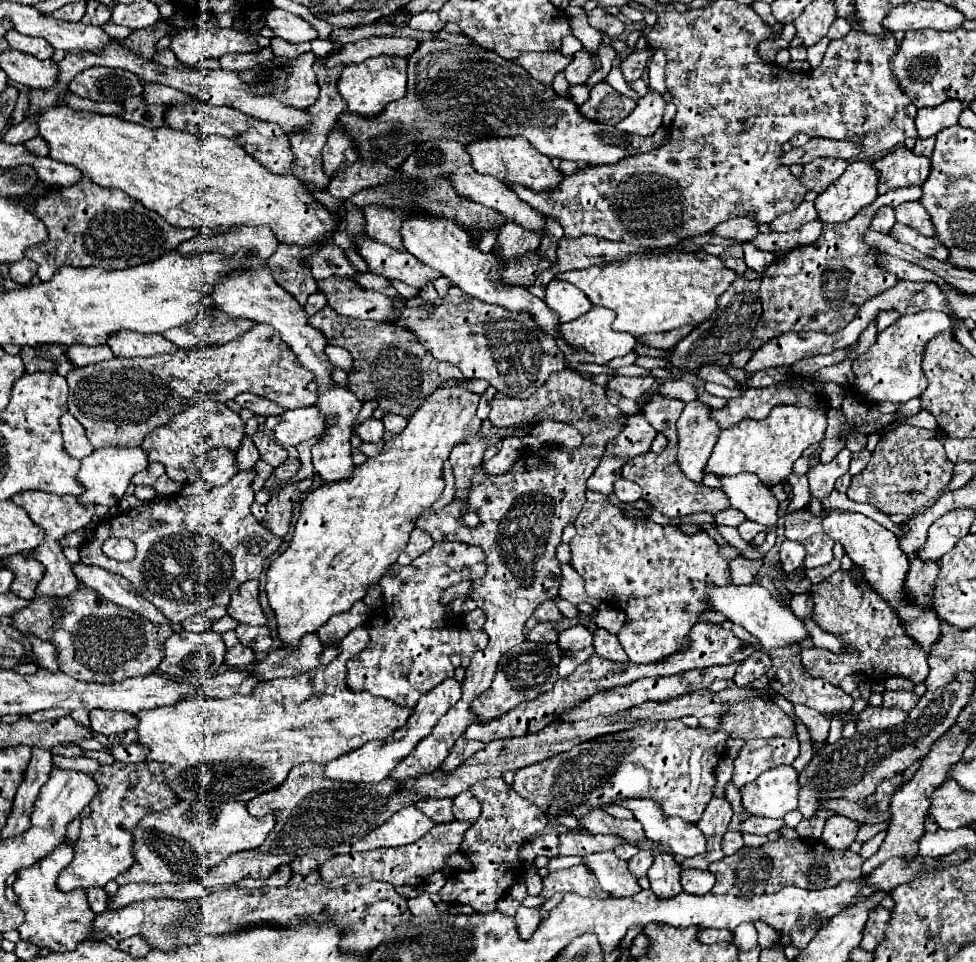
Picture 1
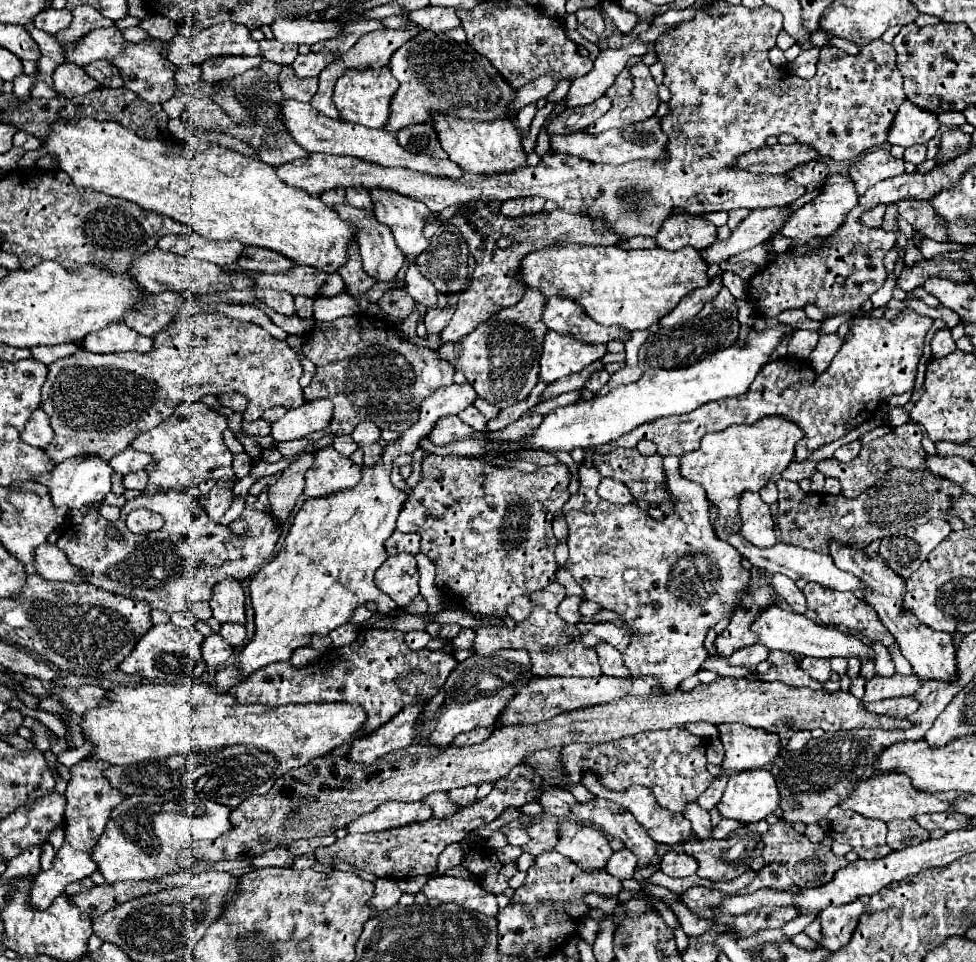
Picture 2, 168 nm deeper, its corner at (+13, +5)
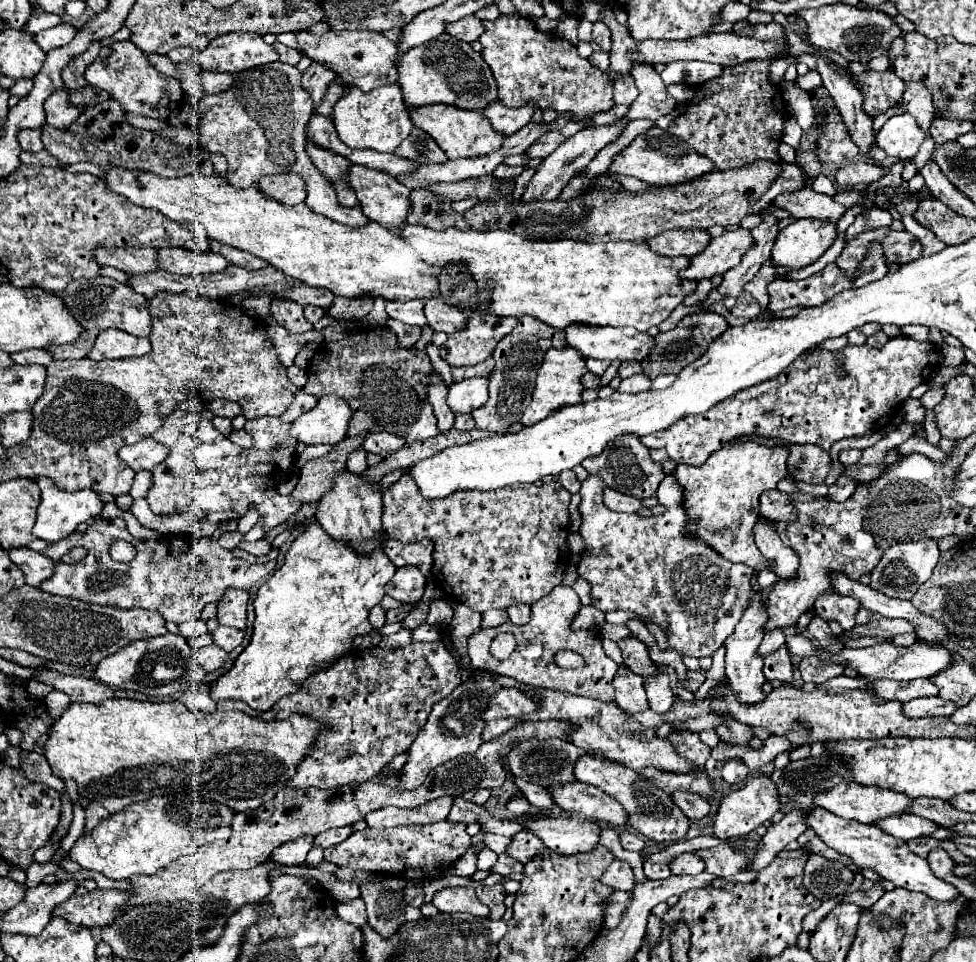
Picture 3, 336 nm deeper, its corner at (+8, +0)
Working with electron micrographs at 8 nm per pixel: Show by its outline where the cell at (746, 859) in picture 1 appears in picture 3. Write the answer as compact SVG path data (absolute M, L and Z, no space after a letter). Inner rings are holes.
M756 831L744 837L732 837L712 849L696 851L700 859L706 863L706 871L714 873L722 879L730 879L746 867L746 861L754 857L754 851L760 849L760 837Z

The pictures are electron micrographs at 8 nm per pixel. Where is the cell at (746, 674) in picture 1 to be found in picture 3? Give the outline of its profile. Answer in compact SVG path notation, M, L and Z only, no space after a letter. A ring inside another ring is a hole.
M768 631L766 633L766 639L762 641L762 645L760 645L760 649L758 649L758 653L760 655L770 655L772 651L776 651L778 647L782 647L786 643L786 635L784 635L784 631Z

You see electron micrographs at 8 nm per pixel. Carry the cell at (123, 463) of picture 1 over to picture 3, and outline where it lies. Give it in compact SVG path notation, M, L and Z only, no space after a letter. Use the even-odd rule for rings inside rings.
M38 479L40 487L40 507L38 507L38 517L32 527L32 535L42 539L42 541L60 541L68 535L72 535L80 523L86 523L88 519L94 519L102 513L104 503L98 499L98 495L92 489L82 489L76 493L62 491L58 489L50 479Z

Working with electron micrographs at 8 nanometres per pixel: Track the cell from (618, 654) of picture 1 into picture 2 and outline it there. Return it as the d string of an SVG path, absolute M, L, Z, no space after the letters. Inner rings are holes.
M605 642L597 644L595 650L599 656L599 666L607 676L623 676L623 678L629 676L629 670L625 668L619 650L615 650L611 644L605 644Z

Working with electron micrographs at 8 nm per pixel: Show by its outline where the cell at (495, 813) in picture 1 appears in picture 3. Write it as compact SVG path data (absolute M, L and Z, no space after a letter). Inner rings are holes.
M448 887L434 895L432 905L440 913L470 913L474 917L486 917L488 907L482 905L474 889L468 887Z

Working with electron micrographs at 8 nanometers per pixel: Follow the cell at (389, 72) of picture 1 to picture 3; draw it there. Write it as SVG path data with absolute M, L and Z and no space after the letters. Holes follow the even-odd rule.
M396 83L378 87L370 93L364 93L358 87L352 87L334 105L332 121L342 143L346 143L352 149L374 149L380 153L394 153L396 147L410 135L414 127L402 99L402 89Z

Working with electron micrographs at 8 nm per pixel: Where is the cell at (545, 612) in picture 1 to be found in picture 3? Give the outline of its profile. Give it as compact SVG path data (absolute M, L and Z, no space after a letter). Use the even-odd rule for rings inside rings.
M512 605L506 611L514 625L526 625L530 621L530 605Z

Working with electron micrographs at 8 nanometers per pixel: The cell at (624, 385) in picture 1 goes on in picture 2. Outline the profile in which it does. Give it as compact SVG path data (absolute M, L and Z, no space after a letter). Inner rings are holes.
M623 366L621 370L617 370L611 378L609 378L609 390L621 386L621 384L631 384L631 382L637 382L637 378L641 378L641 368L631 368L631 366Z

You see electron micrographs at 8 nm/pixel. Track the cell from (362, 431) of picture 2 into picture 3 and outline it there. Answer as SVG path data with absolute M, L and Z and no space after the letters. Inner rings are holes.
M372 433L364 441L364 451L376 453L380 457L388 457L388 455L396 453L402 445L404 445L404 439L398 437L398 435L392 435L392 433Z

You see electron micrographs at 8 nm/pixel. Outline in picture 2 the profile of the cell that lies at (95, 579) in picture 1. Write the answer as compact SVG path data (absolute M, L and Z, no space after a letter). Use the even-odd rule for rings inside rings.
M43 544L35 550L35 568L47 580L89 584L85 582L85 574L81 574L81 570L77 570L77 566L73 566L69 558L53 544Z

